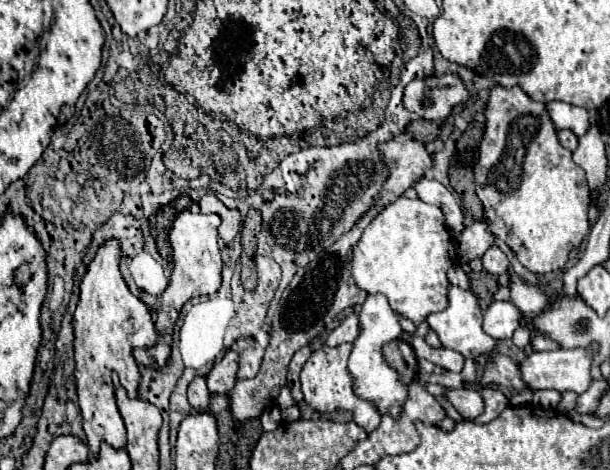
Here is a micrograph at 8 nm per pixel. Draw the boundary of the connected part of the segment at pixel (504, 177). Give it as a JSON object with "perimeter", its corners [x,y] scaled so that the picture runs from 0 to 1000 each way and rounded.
{"perimeter":[[[811,183],[802,200],[802,213],[798,213],[798,226],[792,234],[795,243],[795,281],[792,281],[792,294],[785,302],[785,340],[775,357],[779,366],[779,391],[782,391],[782,417],[785,426],[792,430],[792,464],[798,472],[798,489],[821,506],[838,532],[841,540],[848,545],[848,553],[864,570],[870,574],[874,583],[900,583],[900,579],[913,579],[913,574],[923,574],[926,562],[930,562],[930,549],[933,549],[933,536],[936,528],[949,523],[956,515],[956,506],[966,498],[966,464],[962,464],[962,447],[966,447],[966,396],[962,396],[962,383],[959,383],[959,362],[949,357],[939,340],[936,340],[936,323],[926,319],[920,306],[916,306],[916,294],[913,294],[913,281],[900,255],[900,243],[893,238],[893,221],[890,217],[877,217],[870,213],[851,183],[841,183],[841,187],[825,187],[825,183]]]}

